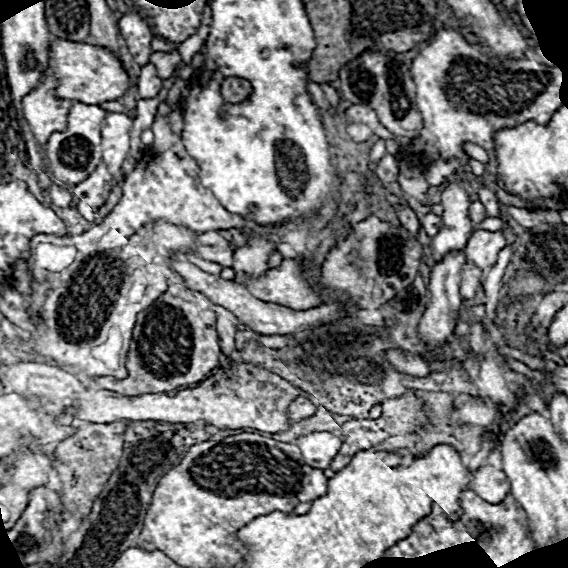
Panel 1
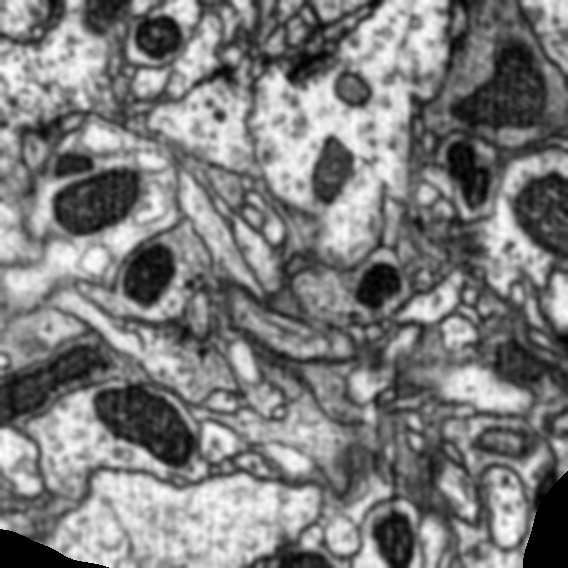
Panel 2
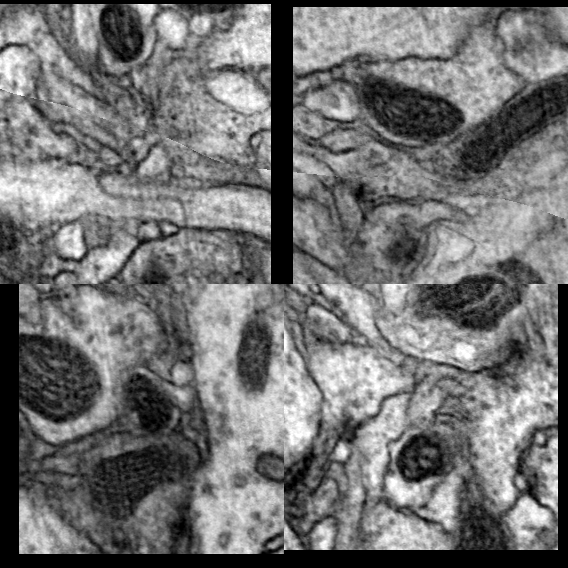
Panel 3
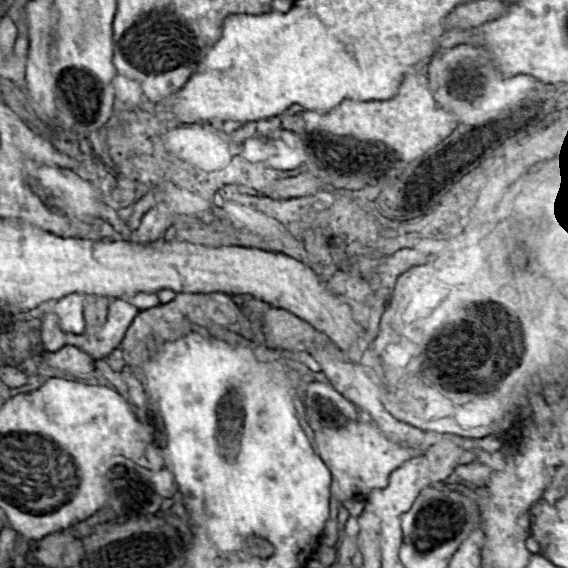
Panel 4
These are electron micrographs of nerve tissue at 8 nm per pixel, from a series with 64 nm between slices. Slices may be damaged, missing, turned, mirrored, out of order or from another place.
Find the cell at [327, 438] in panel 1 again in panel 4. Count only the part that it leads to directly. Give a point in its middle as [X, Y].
[288, 154]

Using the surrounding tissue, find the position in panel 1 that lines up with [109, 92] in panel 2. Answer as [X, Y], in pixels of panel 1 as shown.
[37, 208]

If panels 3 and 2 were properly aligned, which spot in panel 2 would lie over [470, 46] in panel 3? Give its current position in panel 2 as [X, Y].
[73, 471]

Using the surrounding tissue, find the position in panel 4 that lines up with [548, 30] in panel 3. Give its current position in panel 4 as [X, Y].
[481, 64]

